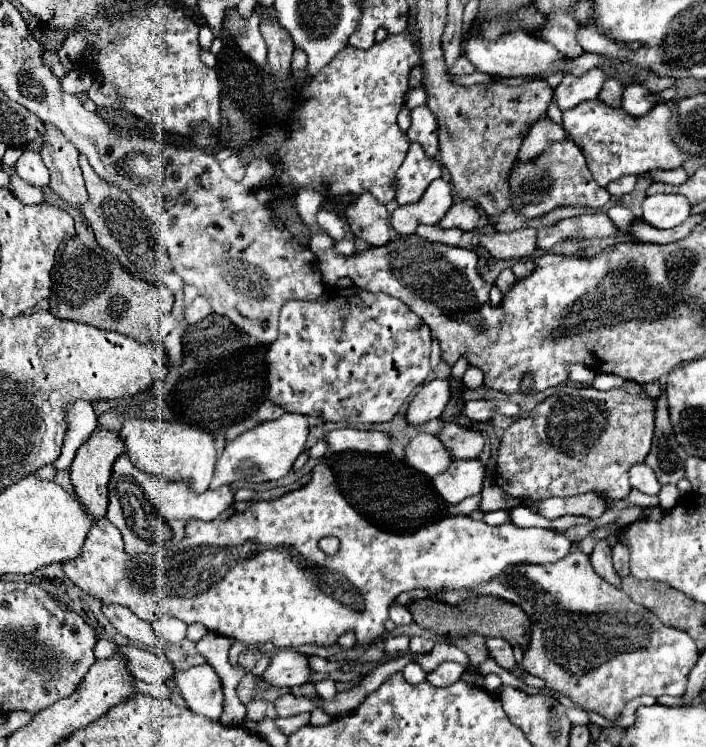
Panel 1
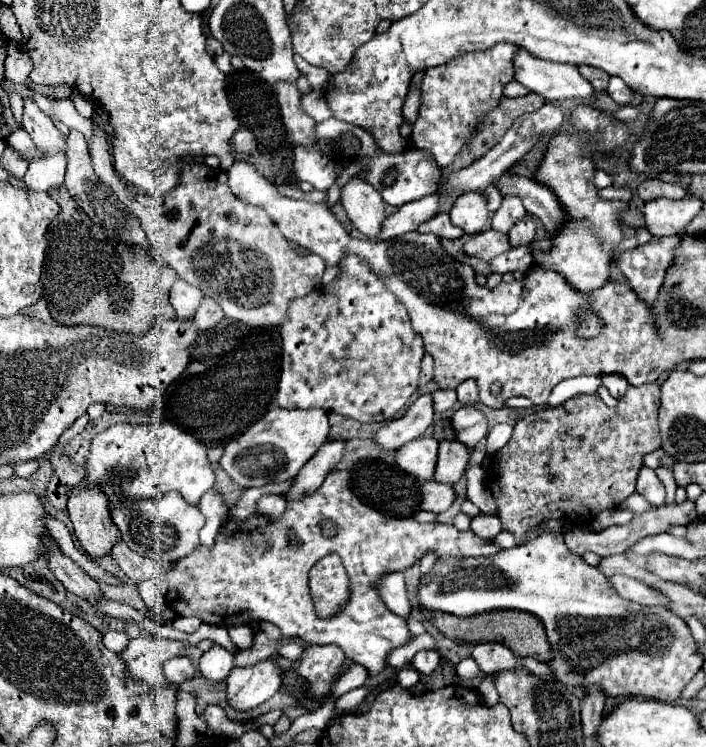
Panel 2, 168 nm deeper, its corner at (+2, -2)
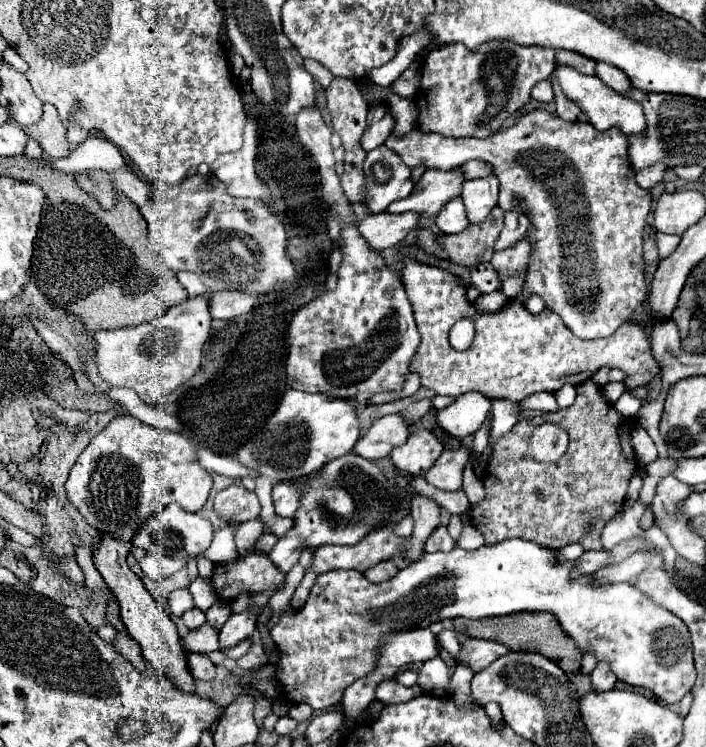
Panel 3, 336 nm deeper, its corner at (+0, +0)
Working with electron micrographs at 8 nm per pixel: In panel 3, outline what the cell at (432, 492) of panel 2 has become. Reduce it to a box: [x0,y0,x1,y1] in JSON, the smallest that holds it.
[402,496,440,560]

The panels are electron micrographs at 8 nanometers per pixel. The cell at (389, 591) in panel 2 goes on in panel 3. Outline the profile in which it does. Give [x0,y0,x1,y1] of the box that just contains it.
[364,560,398,582]

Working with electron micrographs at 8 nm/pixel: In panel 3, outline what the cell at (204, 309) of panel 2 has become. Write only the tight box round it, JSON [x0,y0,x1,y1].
[210,290,256,320]

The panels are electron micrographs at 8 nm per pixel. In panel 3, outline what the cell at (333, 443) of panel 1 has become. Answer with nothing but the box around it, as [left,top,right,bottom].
[272,484,300,518]

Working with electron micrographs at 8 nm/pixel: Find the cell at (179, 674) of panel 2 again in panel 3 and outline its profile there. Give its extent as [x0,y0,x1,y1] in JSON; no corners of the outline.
[188,654,216,680]

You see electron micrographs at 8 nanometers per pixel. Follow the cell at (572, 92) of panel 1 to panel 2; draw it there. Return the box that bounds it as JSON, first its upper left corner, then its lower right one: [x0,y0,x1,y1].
[438,102,564,212]

